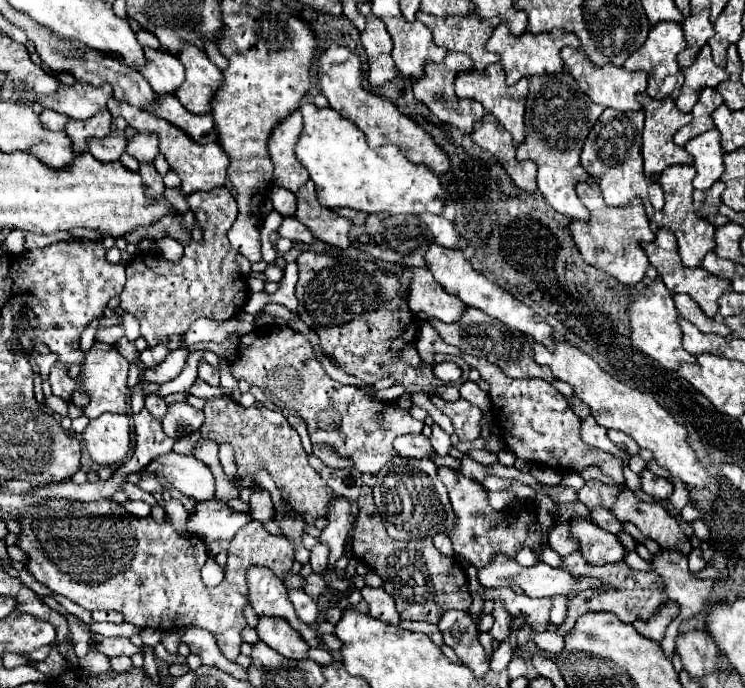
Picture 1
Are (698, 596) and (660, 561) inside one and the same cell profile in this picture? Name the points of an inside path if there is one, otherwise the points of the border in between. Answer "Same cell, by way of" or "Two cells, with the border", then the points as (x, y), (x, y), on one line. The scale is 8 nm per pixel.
Same cell, by way of (678, 575)

